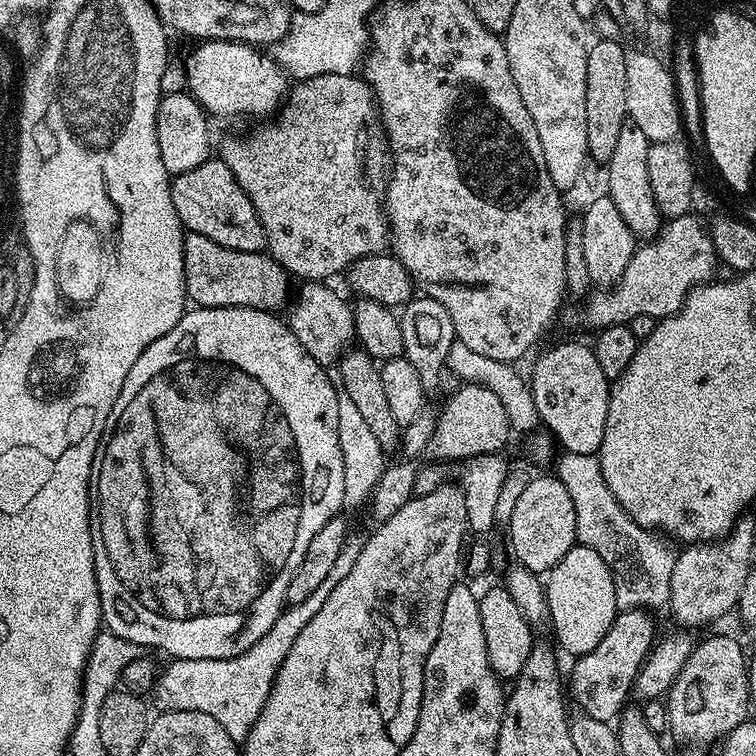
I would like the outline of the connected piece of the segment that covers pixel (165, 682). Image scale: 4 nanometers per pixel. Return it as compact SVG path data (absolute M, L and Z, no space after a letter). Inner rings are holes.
M349 535L344 541L341 553L334 561L330 574L326 576L318 588L301 604L288 604L280 613L280 617L242 654L234 658L198 658L197 660L178 660L175 658L167 661L168 665L159 669L156 684L150 693L150 700L156 703L157 713L173 712L174 710L198 710L202 714L210 714L222 725L222 730L230 734L238 742L243 742L250 734L267 696L271 692L272 683L282 666L283 659L289 653L294 640L301 633L302 628L318 613L330 592L338 586L342 578L350 573L354 562L358 561L361 537Z

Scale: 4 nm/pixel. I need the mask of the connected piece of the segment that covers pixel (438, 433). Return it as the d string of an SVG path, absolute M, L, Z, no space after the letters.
M461 383L459 387L438 412L434 434L430 434L427 455L436 462L465 462L476 455L499 453L510 437L508 411L494 390L481 384Z

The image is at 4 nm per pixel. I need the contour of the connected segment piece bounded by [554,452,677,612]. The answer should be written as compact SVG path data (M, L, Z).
M561 453L556 460L555 475L566 486L575 512L577 543L601 555L614 579L614 596L617 611L626 609L665 609L670 596L670 577L673 574L677 553L673 545L651 529L638 526L618 505L602 476L597 455Z

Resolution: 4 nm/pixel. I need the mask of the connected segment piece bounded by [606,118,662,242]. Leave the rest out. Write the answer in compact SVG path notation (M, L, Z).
M629 118L619 131L618 143L615 144L613 157L606 165L608 171L608 188L606 194L618 206L619 213L622 214L626 226L641 241L647 242L660 234L662 227L662 217L656 199L654 190L650 190L650 174L646 170L646 154L648 153L649 141L642 129L636 126Z

